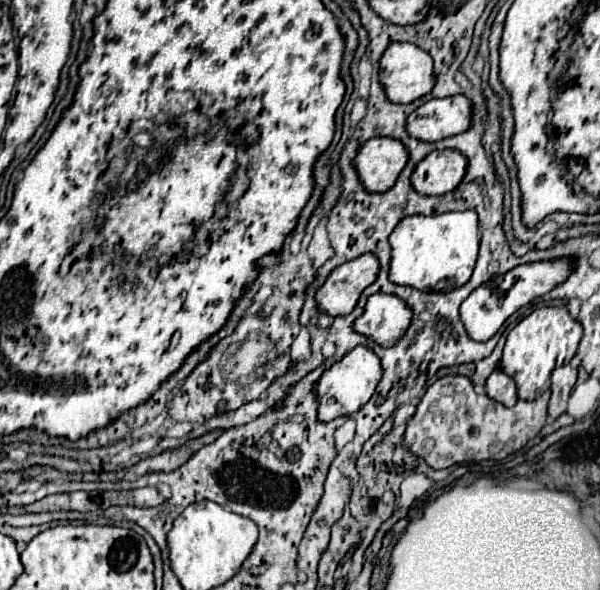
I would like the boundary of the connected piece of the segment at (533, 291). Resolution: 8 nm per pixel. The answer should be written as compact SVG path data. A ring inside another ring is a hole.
M559 257L559 259L547 259L547 261L535 261L527 265L519 265L511 271L507 271L503 277L493 277L491 281L477 287L463 303L461 303L461 321L465 325L467 335L473 341L487 341L491 339L501 325L511 317L517 309L533 301L535 297L541 297L549 293L553 287L567 281L569 273L573 271L575 257Z

